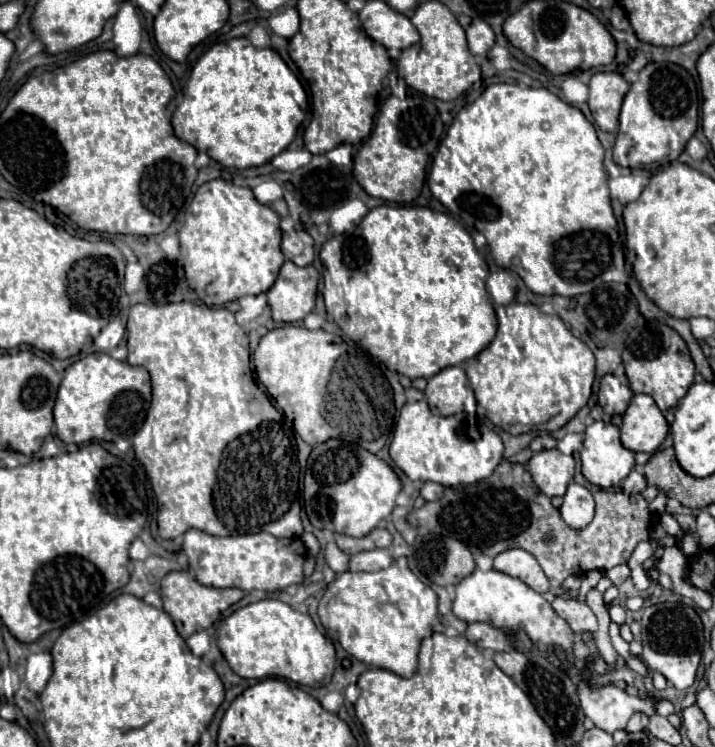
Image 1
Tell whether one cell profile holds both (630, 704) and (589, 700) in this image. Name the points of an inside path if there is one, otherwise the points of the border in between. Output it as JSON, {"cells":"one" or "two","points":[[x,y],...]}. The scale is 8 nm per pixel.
{"cells":"one","points":[[609,711]]}

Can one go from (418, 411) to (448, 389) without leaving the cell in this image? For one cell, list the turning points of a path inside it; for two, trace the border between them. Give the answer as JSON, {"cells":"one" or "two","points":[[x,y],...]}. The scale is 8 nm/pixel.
{"cells":"two","points":[[423,398],[430,403],[430,409],[436,409],[440,415],[452,416],[466,411],[466,399],[472,395],[470,393],[471,388]]}

